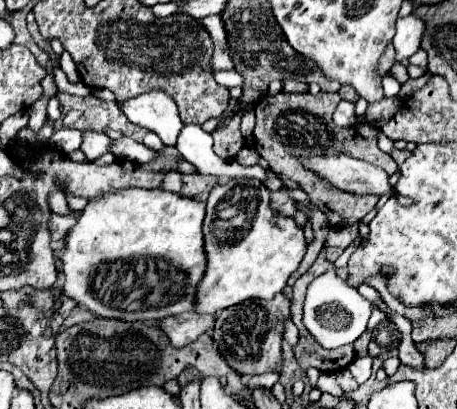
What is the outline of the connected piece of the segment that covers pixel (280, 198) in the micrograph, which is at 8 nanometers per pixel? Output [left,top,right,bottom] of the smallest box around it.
[270,188,296,216]

